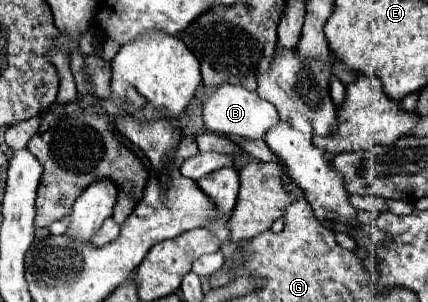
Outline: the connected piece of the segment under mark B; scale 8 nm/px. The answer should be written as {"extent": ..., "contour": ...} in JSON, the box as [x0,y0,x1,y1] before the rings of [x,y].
{"extent":[203,85,279,139],"contour":[[[217,85],[215,93],[203,103],[203,121],[209,131],[219,135],[239,135],[245,139],[261,139],[273,125],[277,125],[279,115],[275,105],[263,101],[257,93],[247,91],[243,85]]]}

